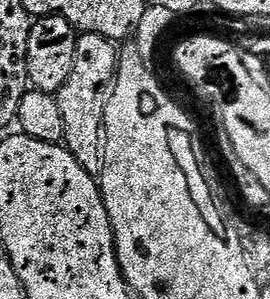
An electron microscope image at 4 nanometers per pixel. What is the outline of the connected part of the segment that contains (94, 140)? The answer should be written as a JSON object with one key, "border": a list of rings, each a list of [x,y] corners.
{"border":[[[89,31],[77,34],[74,49],[74,69],[70,69],[70,77],[66,77],[66,85],[57,91],[55,96],[58,109],[62,112],[62,122],[66,124],[63,146],[83,165],[93,177],[98,177],[104,168],[104,118],[106,105],[112,96],[116,84],[116,65],[118,62],[118,47],[113,40]]]}

